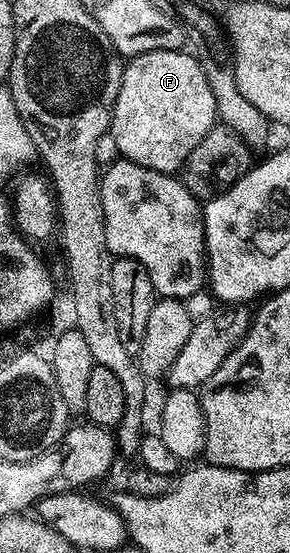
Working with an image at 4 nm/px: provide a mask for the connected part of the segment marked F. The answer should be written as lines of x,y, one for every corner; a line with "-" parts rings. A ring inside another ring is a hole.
150,50
131,57
124,65
122,86
112,111
110,134
116,143
117,153
123,159
150,170
176,174
187,165
190,154
218,123
214,90
202,74
202,66
188,50

